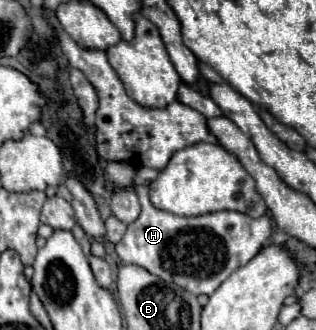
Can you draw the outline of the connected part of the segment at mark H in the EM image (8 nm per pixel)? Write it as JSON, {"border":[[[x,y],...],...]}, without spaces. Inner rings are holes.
{"border":[[[148,184],[136,188],[142,212],[128,226],[116,252],[124,264],[136,264],[150,274],[172,282],[192,294],[212,294],[234,270],[250,262],[270,238],[270,218],[250,218],[242,212],[210,212],[196,218],[176,216],[150,204]]]}

